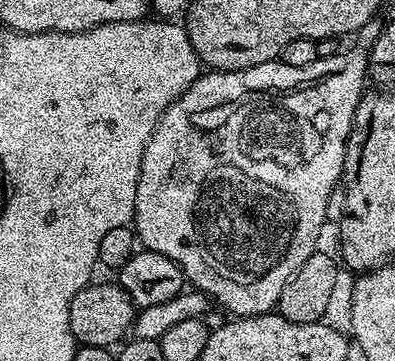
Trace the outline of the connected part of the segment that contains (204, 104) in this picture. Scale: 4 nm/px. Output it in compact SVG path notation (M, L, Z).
M366 49L363 50L347 50L336 52L330 56L320 56L316 62L309 64L305 68L293 68L289 64L285 64L282 60L274 62L266 62L265 64L257 64L253 68L245 68L244 70L225 70L222 72L203 72L194 84L187 91L176 98L175 102L168 110L163 111L163 115L159 117L159 122L155 125L155 131L151 133L149 144L145 148L145 156L141 160L141 172L137 180L137 196L135 197L135 217L133 219L133 229L137 235L138 241L142 243L146 249L153 252L161 252L161 256L165 256L169 260L173 260L183 270L183 277L194 289L203 291L204 294L215 298L228 310L228 315L236 318L252 318L258 314L270 314L278 307L279 297L285 288L285 284L297 272L297 268L301 268L301 264L305 264L305 260L309 260L309 256L316 253L319 242L319 233L322 232L323 226L327 222L327 213L325 212L325 204L329 204L329 192L333 192L335 187L340 185L343 177L343 162L347 158L347 137L351 134L351 121L355 115L355 110L359 106L359 99L365 93L363 87L363 77L369 71L369 54Z

